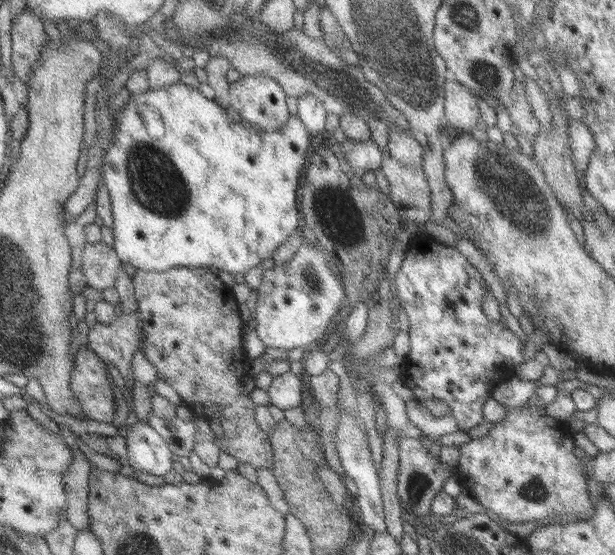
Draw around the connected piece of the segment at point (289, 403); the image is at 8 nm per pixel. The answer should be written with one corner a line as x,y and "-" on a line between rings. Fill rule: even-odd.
289,371
272,377
266,391
269,395
270,405
274,405
282,411
300,405
301,380

